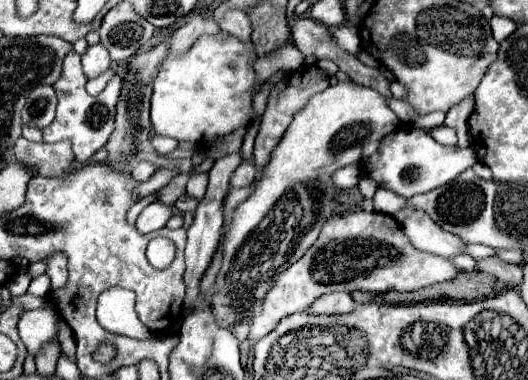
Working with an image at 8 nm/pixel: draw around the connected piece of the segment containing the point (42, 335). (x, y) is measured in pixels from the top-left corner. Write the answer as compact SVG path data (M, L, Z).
M39 308L33 314L25 312L19 320L19 336L29 354L35 358L45 344L59 344L59 316L55 308Z

